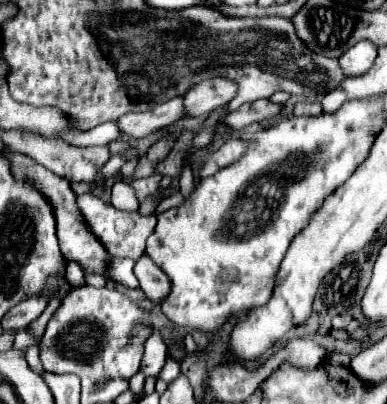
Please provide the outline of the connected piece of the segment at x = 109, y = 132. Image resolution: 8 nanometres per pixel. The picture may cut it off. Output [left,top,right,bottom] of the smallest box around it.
[62,121,121,147]

